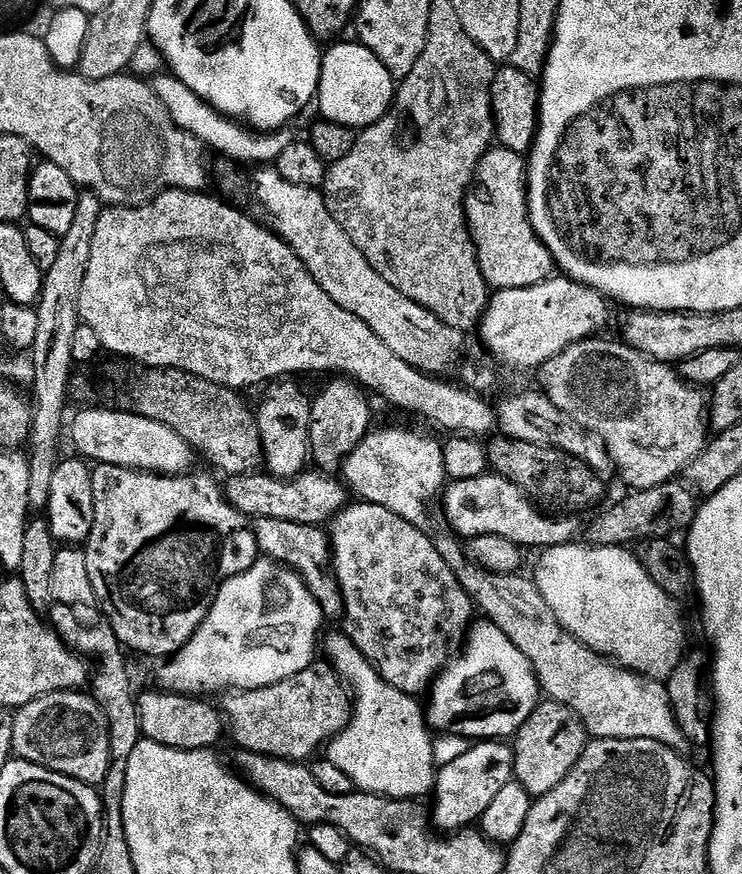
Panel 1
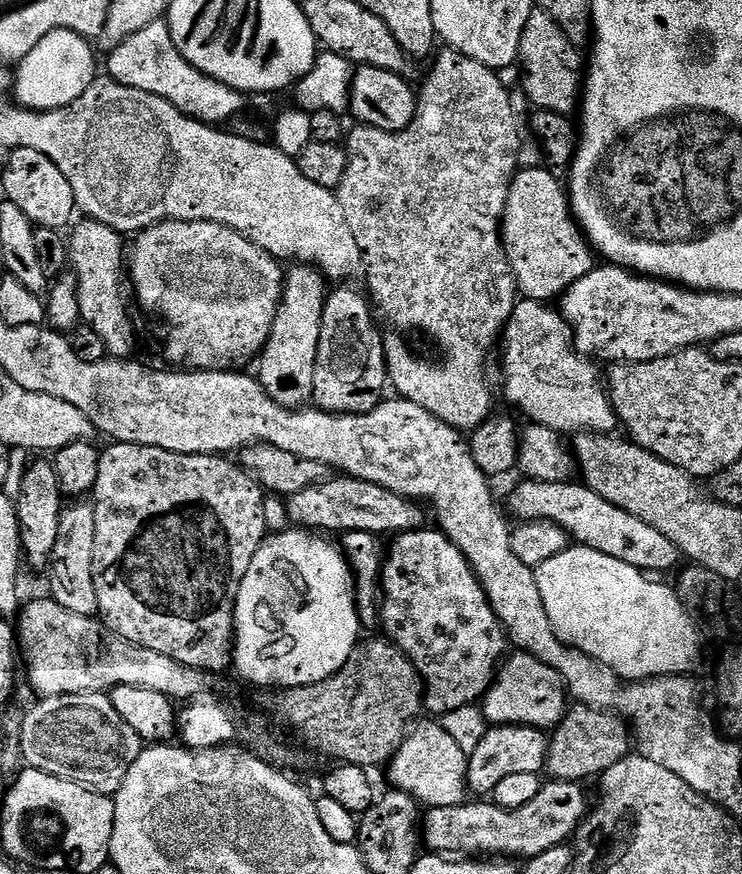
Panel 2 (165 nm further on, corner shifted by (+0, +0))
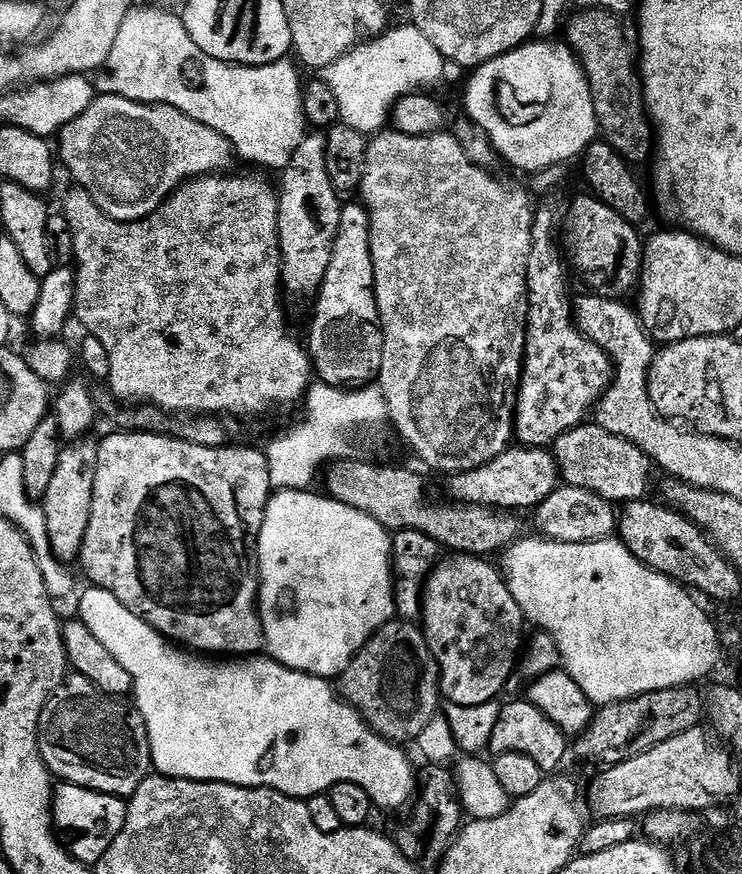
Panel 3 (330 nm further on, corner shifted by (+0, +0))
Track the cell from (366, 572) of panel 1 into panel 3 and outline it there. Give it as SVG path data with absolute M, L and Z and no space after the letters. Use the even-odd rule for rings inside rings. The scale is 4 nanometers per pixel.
M452 554L447 558L441 559L424 581L422 631L440 671L443 699L460 707L480 706L495 701L499 692L507 686L512 672L514 676L517 671L526 621L518 602L514 602L514 594L510 594L508 581L498 571L497 565L495 568L488 564L492 562L479 556Z

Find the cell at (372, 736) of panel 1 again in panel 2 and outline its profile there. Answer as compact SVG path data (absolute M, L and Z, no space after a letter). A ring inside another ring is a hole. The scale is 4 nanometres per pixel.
M443 723L419 724L405 735L387 765L388 776L392 779L391 787L411 793L421 805L428 808L465 803L464 792L469 791L468 756Z

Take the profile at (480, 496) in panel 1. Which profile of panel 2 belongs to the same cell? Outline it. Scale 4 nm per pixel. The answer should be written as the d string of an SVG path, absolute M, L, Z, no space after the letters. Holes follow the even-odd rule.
M524 478L509 494L507 507L512 507L524 520L553 520L556 524L563 524L573 541L590 548L599 548L611 556L619 556L621 560L628 561L648 574L668 572L681 563L680 549L662 530L655 528L641 516L628 512L603 493L594 491L587 483L572 483Z

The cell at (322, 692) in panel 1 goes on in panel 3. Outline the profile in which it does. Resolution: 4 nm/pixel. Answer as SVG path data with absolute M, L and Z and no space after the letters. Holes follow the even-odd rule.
M399 618L382 625L360 647L360 653L339 677L338 691L383 740L401 746L407 745L407 740L418 740L442 704L440 671L423 631L415 623Z

